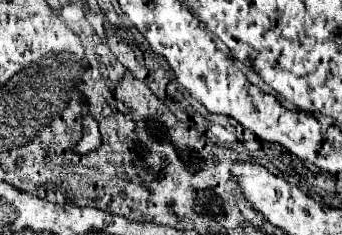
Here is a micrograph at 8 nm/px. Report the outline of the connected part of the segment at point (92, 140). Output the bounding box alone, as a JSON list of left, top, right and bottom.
[73,115,101,155]

